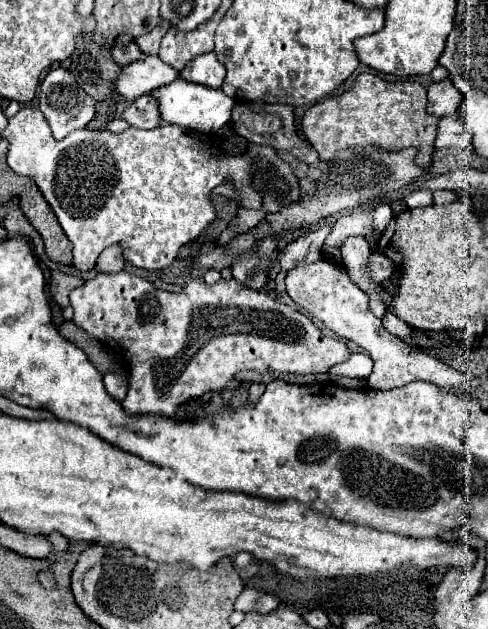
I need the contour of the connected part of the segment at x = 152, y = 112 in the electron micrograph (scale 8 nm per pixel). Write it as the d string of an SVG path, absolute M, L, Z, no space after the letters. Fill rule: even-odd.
M144 94L140 98L136 98L130 108L124 110L124 120L134 126L134 128L142 128L142 130L150 130L150 128L158 128L160 126L160 104L152 94Z

